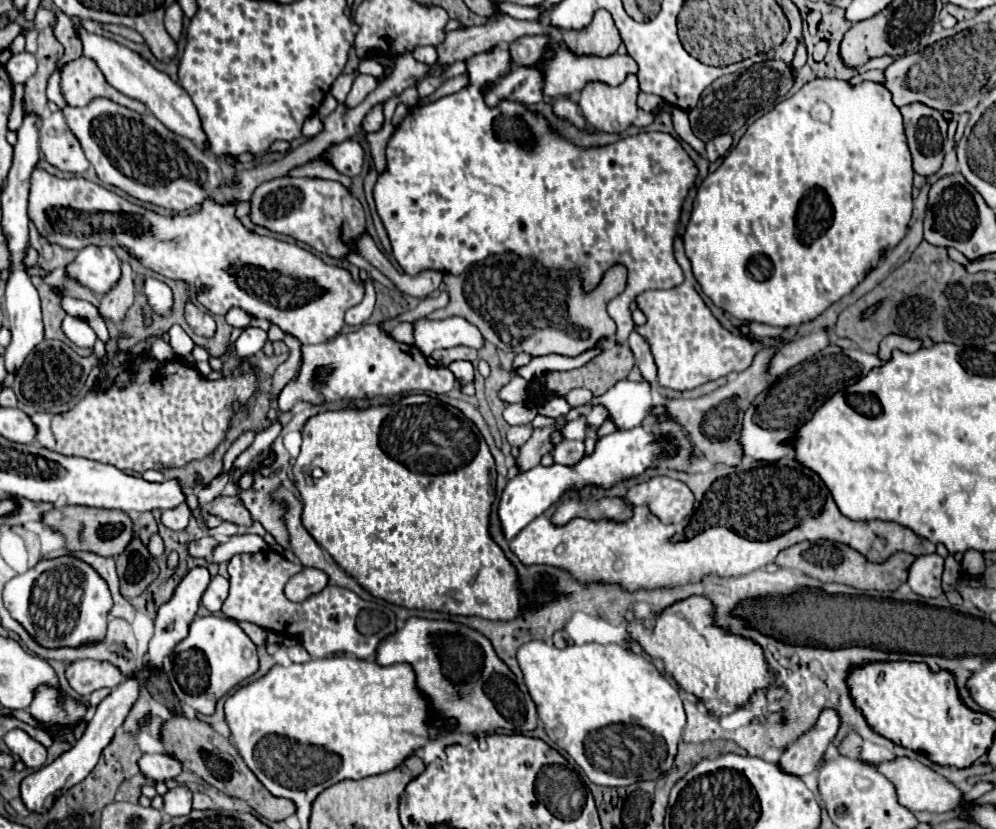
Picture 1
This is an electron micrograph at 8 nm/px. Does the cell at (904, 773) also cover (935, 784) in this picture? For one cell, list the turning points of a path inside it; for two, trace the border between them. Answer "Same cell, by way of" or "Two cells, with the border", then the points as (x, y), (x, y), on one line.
Same cell, by way of (921, 774)

